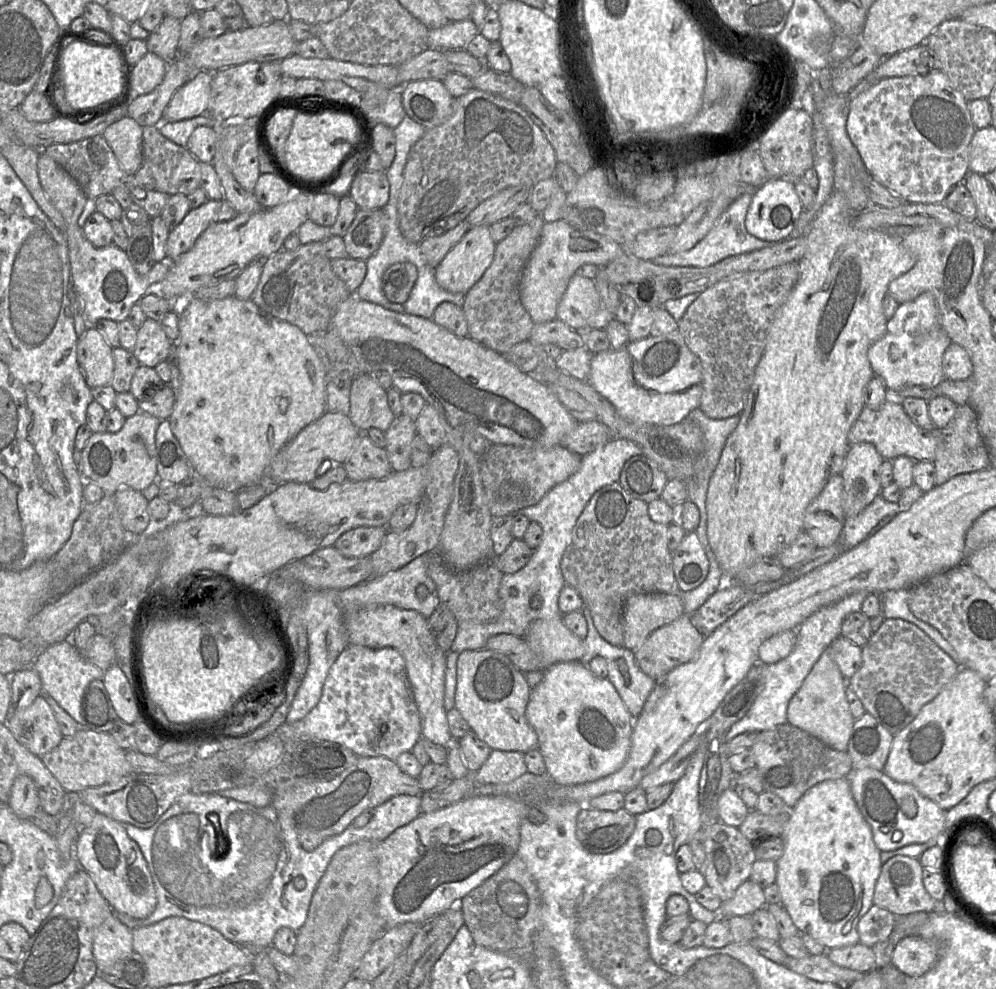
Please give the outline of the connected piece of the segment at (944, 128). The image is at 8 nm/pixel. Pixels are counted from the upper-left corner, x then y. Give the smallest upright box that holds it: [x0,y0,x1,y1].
[846,70,976,204]

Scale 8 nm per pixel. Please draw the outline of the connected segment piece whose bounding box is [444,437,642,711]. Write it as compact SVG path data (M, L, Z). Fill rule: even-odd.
M613 437L597 450L581 458L579 469L564 482L553 487L537 504L521 509L518 513L529 521L537 522L543 531L540 545L533 550L528 563L513 574L504 574L500 583L499 597L502 604L500 616L490 623L462 621L458 623L456 637L446 653L444 708L455 707L457 686L457 658L465 650L481 650L491 636L510 634L524 637L532 622L539 619L562 618L558 599L566 585L561 571L561 559L571 539L573 527L591 497L599 489L619 482L625 462L633 456L641 455L642 449L635 442Z

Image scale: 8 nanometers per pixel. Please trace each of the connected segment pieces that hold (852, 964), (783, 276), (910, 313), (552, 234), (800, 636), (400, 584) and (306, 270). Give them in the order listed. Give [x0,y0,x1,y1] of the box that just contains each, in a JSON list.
[[826,942,876,972],[678,262,799,419],[867,292,951,395],[520,220,626,323],[723,592,869,741],[287,554,440,723],[251,242,351,335]]

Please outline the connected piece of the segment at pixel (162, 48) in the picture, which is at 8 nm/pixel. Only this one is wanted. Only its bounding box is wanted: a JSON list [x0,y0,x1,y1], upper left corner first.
[147,16,181,63]

